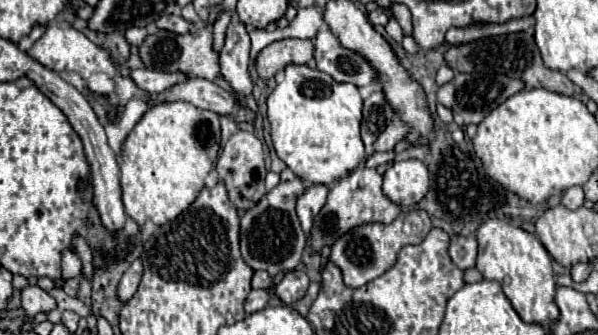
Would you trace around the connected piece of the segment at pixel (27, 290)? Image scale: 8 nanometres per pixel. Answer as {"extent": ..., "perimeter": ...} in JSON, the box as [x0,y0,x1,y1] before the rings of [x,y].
{"extent":[20,285,56,317],"perimeter":[[[38,285],[24,287],[20,293],[22,293],[22,307],[30,317],[34,317],[40,311],[46,313],[56,307],[56,301],[46,291],[42,291]]]}

